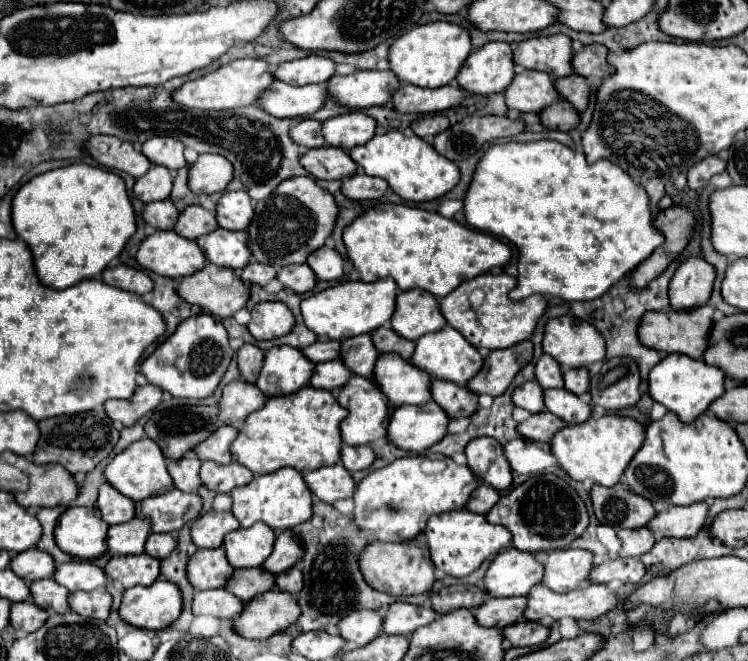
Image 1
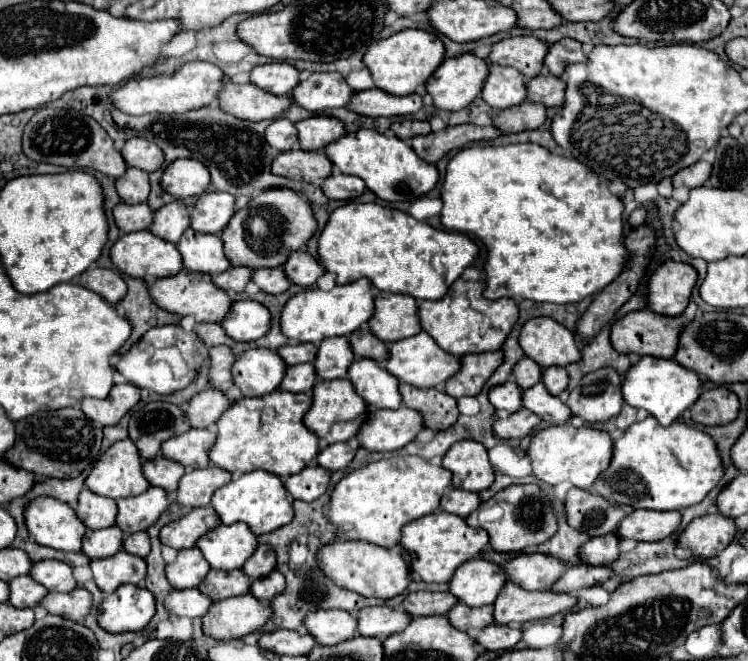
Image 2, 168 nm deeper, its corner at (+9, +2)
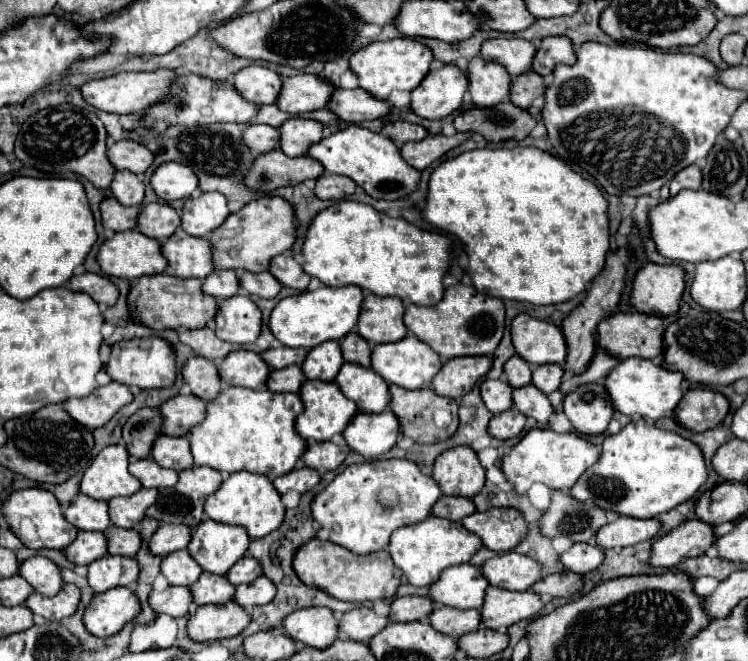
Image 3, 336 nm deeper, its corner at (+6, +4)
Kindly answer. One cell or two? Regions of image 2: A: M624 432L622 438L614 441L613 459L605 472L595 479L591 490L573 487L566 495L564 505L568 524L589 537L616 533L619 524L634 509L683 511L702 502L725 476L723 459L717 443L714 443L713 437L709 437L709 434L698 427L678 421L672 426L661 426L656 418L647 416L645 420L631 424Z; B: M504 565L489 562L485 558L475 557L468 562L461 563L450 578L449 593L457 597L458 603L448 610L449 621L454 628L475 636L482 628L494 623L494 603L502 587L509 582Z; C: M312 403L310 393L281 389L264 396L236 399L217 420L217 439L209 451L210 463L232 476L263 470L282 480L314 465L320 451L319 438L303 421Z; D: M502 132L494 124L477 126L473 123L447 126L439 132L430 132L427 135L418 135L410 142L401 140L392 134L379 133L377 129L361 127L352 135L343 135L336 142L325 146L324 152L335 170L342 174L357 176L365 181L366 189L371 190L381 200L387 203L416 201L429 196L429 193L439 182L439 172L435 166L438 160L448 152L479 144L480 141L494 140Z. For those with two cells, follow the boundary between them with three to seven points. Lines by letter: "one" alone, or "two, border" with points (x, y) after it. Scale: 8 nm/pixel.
A: two, border (591, 491), (606, 497), (616, 504), (628, 504), (633, 509)
B: two, border (458, 602), (463, 601), (468, 605), (474, 606), (488, 603), (493, 604)
C: one
D: two, border (409, 142), (412, 149), (424, 161), (435, 164)

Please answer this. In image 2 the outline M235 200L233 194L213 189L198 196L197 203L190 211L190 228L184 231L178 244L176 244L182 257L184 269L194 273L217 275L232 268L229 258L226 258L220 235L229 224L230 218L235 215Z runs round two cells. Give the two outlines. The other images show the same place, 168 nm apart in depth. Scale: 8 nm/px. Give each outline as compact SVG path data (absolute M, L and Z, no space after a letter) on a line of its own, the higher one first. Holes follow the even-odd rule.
M213 189L198 196L197 203L191 208L190 228L196 232L221 235L230 218L235 215L233 194Z
M187 228L176 245L184 269L217 275L232 268L218 234L196 232L193 228Z

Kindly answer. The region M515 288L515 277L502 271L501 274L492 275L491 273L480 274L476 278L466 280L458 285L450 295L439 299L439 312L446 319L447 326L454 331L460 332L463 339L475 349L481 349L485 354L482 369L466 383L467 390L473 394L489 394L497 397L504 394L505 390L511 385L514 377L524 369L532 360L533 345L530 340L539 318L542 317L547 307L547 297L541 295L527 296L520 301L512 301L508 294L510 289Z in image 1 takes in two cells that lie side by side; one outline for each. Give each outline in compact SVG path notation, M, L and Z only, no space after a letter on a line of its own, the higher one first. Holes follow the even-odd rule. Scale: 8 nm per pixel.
M505 271L496 275L480 274L462 282L450 295L439 299L439 312L446 319L447 326L460 332L471 347L484 353L510 348L530 339L547 307L547 297L541 295L512 301L508 294L514 288L515 277Z
M530 339L503 350L486 352L482 369L466 383L473 394L504 394L514 377L532 360L533 345Z

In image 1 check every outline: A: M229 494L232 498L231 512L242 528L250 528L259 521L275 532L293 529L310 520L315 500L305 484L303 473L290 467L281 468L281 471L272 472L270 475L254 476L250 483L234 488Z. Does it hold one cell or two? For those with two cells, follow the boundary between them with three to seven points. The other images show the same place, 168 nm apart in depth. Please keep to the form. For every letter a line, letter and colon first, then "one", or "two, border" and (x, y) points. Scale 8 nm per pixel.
A: one

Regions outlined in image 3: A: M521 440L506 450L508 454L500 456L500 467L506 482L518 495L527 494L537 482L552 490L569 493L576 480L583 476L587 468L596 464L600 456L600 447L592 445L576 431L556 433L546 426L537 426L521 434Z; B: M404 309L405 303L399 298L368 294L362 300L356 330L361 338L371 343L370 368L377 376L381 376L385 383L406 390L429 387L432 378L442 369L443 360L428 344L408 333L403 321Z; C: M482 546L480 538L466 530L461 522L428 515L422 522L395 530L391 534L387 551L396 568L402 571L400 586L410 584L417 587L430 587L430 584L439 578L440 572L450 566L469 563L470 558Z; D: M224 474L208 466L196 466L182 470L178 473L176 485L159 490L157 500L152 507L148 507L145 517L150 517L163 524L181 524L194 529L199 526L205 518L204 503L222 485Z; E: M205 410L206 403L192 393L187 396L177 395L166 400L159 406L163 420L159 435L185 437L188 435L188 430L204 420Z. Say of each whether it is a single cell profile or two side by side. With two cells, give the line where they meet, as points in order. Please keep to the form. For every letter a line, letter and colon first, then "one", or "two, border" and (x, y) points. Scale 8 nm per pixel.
A: one
B: two, border (407, 332), (396, 341), (372, 345)
C: one
D: one
E: one

